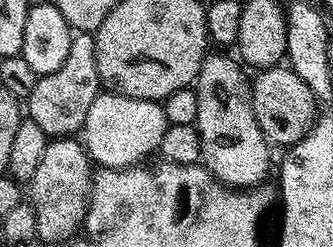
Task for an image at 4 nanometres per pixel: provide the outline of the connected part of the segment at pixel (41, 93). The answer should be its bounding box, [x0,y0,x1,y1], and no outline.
[26,32,102,139]

